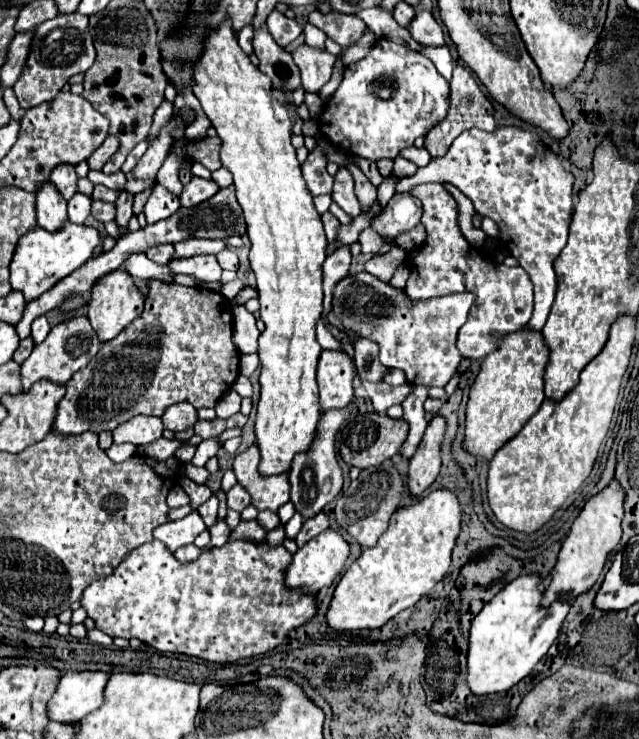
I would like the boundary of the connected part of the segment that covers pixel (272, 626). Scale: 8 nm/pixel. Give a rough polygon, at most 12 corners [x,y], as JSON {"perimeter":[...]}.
{"perimeter":[[284,546],[132,550],[82,606],[112,638],[218,664],[318,614]]}

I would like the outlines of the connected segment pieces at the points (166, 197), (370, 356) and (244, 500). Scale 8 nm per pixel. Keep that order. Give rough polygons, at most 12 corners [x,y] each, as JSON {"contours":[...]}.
{"contours":[[[156,186],[144,206],[148,224],[170,218],[180,200]],[[354,342],[360,382],[380,384],[390,368],[378,360],[376,342]],[[236,484],[228,490],[228,508],[242,512],[250,494]]]}

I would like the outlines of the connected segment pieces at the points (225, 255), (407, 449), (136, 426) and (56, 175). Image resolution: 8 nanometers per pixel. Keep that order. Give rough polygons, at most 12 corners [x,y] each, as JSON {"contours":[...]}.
{"contours":[[[232,250],[216,254],[224,270],[238,272],[240,262]],[[412,386],[402,402],[404,420],[410,424],[408,438],[400,450],[412,458],[426,432],[424,402],[430,386]],[[136,416],[120,424],[114,442],[136,446],[162,436],[162,420]],[[56,166],[50,182],[66,200],[76,194],[74,166]]]}

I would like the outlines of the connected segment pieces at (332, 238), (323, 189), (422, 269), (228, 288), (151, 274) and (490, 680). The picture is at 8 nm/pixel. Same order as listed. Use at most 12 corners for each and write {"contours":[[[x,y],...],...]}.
{"contours":[[[330,212],[322,216],[328,244],[336,242],[338,218]],[[316,134],[316,148],[302,164],[302,174],[312,196],[332,192],[326,170],[324,146],[328,140]],[[420,184],[426,246],[406,260],[416,302],[474,292],[464,358],[496,348],[532,316],[524,268],[484,262],[442,184]],[[236,278],[222,284],[220,294],[232,300],[246,284]],[[146,254],[130,256],[124,268],[134,278],[172,280],[168,266],[158,266]],[[518,576],[472,620],[468,686],[512,688],[558,638],[574,598],[542,606]]]}

